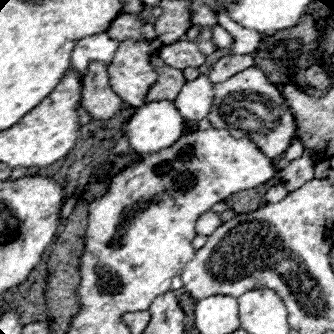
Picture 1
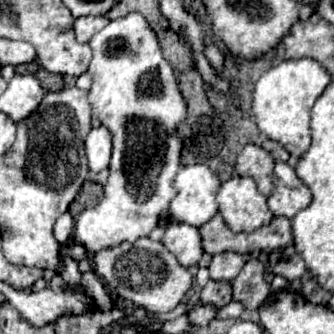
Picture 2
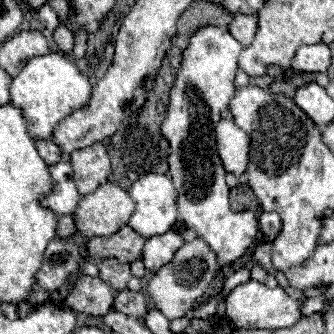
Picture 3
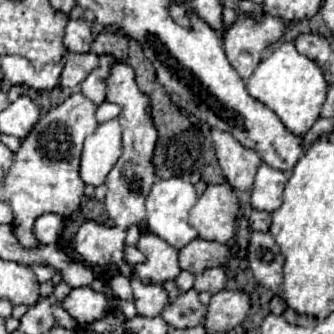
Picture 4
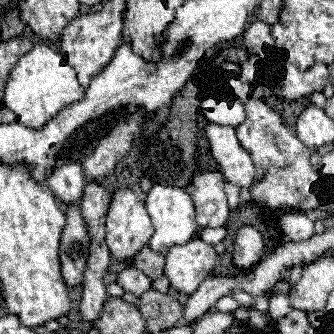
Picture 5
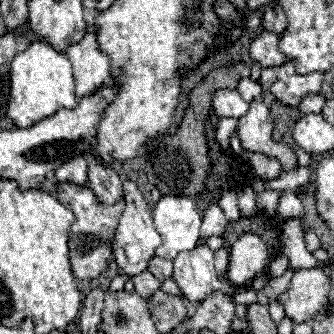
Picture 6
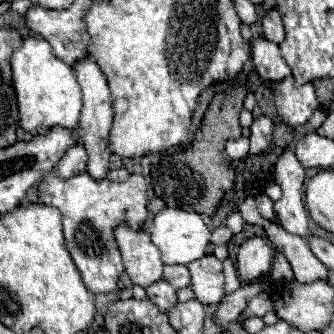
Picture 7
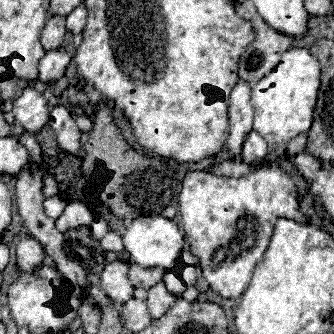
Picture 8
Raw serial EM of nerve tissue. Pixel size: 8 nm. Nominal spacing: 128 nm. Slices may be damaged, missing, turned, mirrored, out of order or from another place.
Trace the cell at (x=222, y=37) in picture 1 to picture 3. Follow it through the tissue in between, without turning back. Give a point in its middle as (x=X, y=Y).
(x=156, y=322)

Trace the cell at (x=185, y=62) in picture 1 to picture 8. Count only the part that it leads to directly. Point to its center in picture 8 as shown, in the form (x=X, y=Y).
(x=158, y=300)

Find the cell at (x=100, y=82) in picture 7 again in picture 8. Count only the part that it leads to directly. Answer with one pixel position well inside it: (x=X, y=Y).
(x=240, y=114)

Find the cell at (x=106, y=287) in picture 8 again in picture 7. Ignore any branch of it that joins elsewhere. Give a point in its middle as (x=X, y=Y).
(x=207, y=272)

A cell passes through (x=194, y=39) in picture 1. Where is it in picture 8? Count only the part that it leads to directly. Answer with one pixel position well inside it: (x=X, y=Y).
(x=134, y=314)

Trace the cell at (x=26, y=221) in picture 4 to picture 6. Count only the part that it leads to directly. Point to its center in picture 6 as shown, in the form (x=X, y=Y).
(x=255, y=131)

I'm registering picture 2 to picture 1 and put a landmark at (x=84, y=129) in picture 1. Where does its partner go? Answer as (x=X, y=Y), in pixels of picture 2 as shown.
(x=257, y=141)

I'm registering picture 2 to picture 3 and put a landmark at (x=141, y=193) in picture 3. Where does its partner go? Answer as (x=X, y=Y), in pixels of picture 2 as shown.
(x=196, y=191)

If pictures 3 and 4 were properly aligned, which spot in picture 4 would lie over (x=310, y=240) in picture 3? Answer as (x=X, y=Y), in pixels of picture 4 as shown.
(x=16, y=249)

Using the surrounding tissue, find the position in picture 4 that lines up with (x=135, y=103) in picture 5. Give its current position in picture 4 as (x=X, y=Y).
(x=198, y=103)

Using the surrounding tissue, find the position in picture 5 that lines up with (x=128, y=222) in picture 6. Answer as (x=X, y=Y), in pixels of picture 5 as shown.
(x=123, y=220)

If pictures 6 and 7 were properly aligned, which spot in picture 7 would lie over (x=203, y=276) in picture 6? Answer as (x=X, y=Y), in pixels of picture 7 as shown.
(x=208, y=276)

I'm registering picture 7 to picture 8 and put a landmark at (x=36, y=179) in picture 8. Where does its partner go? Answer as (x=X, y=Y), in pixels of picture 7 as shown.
(x=286, y=182)

